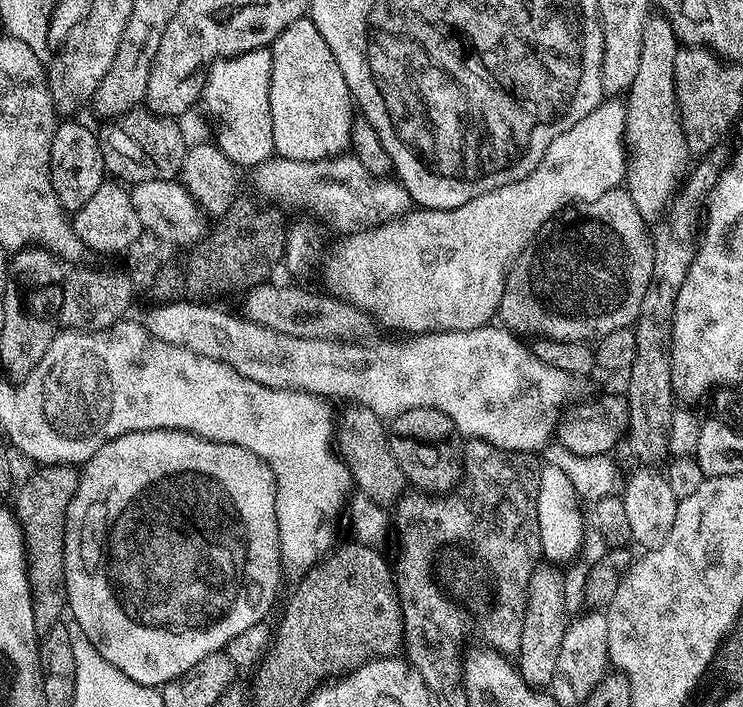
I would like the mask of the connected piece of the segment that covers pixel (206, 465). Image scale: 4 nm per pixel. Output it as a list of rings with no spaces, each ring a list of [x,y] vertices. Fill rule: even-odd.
[[[175,430],[132,432],[130,435],[120,436],[119,439],[112,441],[102,451],[99,451],[98,454],[91,456],[88,463],[83,465],[80,495],[76,497],[75,507],[77,509],[84,508],[84,517],[80,520],[80,533],[77,536],[76,533],[69,535],[68,549],[64,555],[66,558],[66,590],[68,591],[67,611],[70,613],[71,619],[76,620],[78,626],[82,626],[82,630],[86,630],[86,634],[90,638],[90,642],[94,642],[98,654],[102,654],[102,658],[106,658],[106,662],[110,662],[118,670],[122,670],[122,674],[134,678],[134,682],[145,684],[151,688],[169,684],[174,678],[186,674],[186,670],[198,666],[198,662],[202,662],[202,658],[227,649],[228,643],[238,634],[242,634],[242,630],[261,623],[262,618],[268,612],[268,607],[276,600],[276,590],[280,586],[280,567],[282,567],[278,518],[276,517],[276,475],[274,470],[270,470],[268,463],[262,458],[258,458],[258,454],[254,454],[242,446],[214,443],[212,440],[203,440],[200,436],[193,435],[192,432],[177,432]]]

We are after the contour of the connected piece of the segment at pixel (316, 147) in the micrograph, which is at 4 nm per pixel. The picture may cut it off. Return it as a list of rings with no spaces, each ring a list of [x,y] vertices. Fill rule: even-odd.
[[[301,18],[290,22],[282,34],[270,46],[272,53],[272,73],[270,74],[270,114],[274,122],[275,155],[285,160],[330,160],[341,155],[350,142],[350,126],[354,119],[354,101],[326,46],[326,38],[314,26],[310,18]]]

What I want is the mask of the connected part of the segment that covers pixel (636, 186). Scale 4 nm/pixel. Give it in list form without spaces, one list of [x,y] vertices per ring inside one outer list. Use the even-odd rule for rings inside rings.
[[[663,14],[648,15],[642,26],[642,59],[638,74],[626,93],[626,142],[630,147],[626,187],[645,222],[659,221],[665,215],[674,196],[672,191],[690,159],[674,86],[674,54],[677,47],[676,35],[667,18]]]

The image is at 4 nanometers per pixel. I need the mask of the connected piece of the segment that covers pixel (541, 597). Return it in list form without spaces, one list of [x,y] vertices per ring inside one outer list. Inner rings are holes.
[[[537,570],[532,573],[528,587],[528,605],[522,622],[522,634],[518,651],[518,671],[530,687],[544,690],[549,687],[558,670],[558,650],[570,623],[570,615],[564,609],[564,584],[556,572]]]

